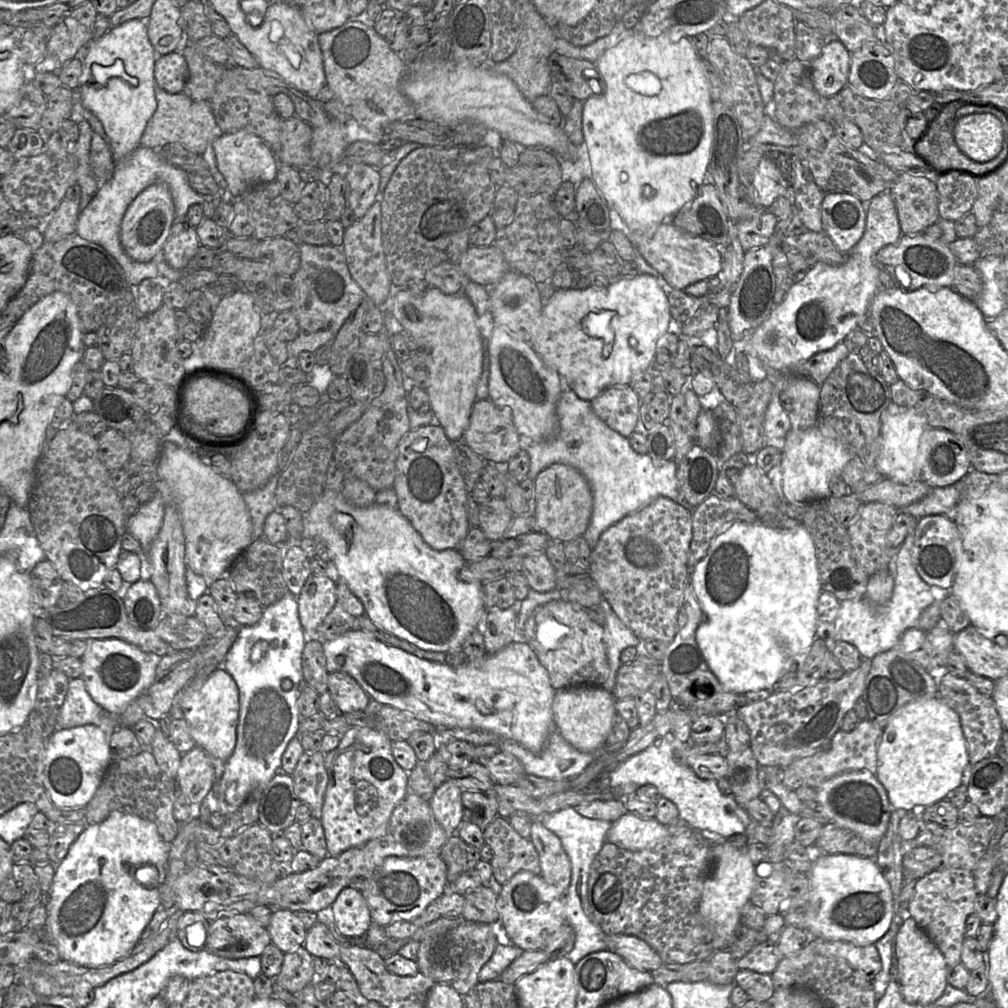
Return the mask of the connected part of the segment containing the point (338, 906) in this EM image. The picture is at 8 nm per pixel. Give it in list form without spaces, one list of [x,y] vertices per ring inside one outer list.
[[[345,887],[331,905],[337,931],[347,938],[363,938],[370,925],[371,915],[361,892]]]

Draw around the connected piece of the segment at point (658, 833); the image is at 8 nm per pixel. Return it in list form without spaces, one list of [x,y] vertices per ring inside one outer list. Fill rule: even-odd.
[[[626,813],[611,823],[606,841],[629,851],[641,851],[654,848],[668,835],[667,826],[655,818],[645,819]]]

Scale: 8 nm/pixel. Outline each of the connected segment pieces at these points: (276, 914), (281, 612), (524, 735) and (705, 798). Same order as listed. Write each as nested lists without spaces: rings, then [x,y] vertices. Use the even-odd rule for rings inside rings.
[[[276,910],[271,914],[267,931],[272,944],[283,953],[303,946],[307,930],[291,910]]]
[[[289,591],[280,600],[265,607],[255,625],[238,627],[237,638],[224,660],[224,669],[238,687],[237,740],[232,755],[224,765],[221,779],[212,786],[217,798],[217,811],[224,816],[235,812],[254,790],[264,788],[281,771],[281,759],[288,743],[299,736],[297,698],[306,684],[302,652],[307,638],[299,620],[297,597]],[[259,641],[266,642],[268,650],[258,663],[252,663],[250,652]]]
[[[350,629],[334,640],[323,642],[328,673],[342,671],[352,676],[370,699],[410,713],[415,718],[434,725],[437,730],[452,728],[484,730],[513,740],[533,753],[539,753],[552,731],[552,703],[556,691],[547,670],[526,642],[512,642],[482,660],[466,662],[459,667],[421,659],[402,649],[387,645],[373,635]]]
[[[669,733],[662,738],[658,738],[645,750],[627,758],[608,775],[609,787],[613,790],[616,800],[618,801],[620,798],[626,798],[628,795],[635,794],[637,788],[642,785],[653,785],[660,791],[663,797],[675,804],[679,812],[679,819],[691,828],[701,832],[703,838],[712,844],[721,839],[744,834],[746,828],[735,814],[735,807],[739,807],[739,805],[733,795],[723,795],[719,790],[716,779],[701,779],[690,767],[678,762],[674,756],[672,742],[673,737]]]

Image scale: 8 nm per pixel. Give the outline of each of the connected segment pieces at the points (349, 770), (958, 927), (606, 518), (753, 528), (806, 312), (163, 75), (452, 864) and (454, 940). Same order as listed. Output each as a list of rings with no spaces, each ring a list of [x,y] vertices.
[[[349,726],[342,734],[338,746],[325,753],[324,762],[328,782],[319,820],[324,831],[328,856],[338,856],[386,833],[393,810],[406,797],[408,772],[394,760],[390,739],[379,730],[368,727]]]
[[[961,868],[936,869],[917,880],[915,884],[907,915],[916,921],[941,951],[947,966],[961,962],[965,924],[968,916],[974,913],[977,894],[972,872]]]
[[[564,389],[556,403],[557,433],[554,437],[542,441],[524,441],[530,465],[528,478],[534,479],[539,472],[548,466],[561,463],[578,469],[587,479],[593,495],[591,519],[582,535],[593,550],[602,533],[626,516],[636,513],[659,497],[679,501],[677,464],[671,460],[659,460],[648,454],[639,454],[631,447],[628,438],[607,426],[593,411],[589,401],[580,399],[571,389]]]
[[[760,520],[753,523],[733,522],[723,529],[711,542],[706,556],[691,571],[693,593],[701,607],[705,620],[698,626],[695,639],[705,661],[726,691],[736,694],[773,691],[783,674],[796,671],[798,664],[803,664],[816,639],[817,603],[822,591],[819,582],[816,549],[814,541],[803,524],[791,529],[774,529],[767,527]]]
[[[884,191],[878,194],[877,196],[873,197],[871,201],[868,202],[869,204],[867,207],[864,233],[861,239],[858,241],[858,243],[847,253],[847,257],[844,263],[838,266],[834,266],[826,264],[824,262],[817,262],[806,271],[806,273],[800,278],[800,280],[794,281],[789,290],[787,291],[787,294],[784,297],[783,301],[772,309],[770,315],[766,318],[765,321],[763,321],[757,328],[755,328],[753,331],[750,332],[749,335],[746,336],[746,347],[745,352],[743,353],[745,353],[746,355],[752,355],[757,357],[762,361],[765,367],[770,367],[778,371],[790,371],[794,366],[797,366],[801,362],[809,359],[816,353],[832,349],[838,343],[847,339],[850,336],[850,334],[857,329],[862,317],[869,312],[869,308],[873,297],[881,288],[879,277],[880,269],[877,267],[875,263],[875,256],[882,247],[895,243],[900,239],[902,235],[895,203],[889,191]]]
[[[181,51],[161,55],[155,61],[154,77],[156,84],[167,93],[182,93],[189,77],[189,68]]]
[[[456,834],[448,837],[439,856],[446,865],[448,888],[463,872],[474,869],[481,860],[479,850],[465,843]]]
[[[459,919],[438,941],[433,938],[422,940],[415,962],[419,972],[431,978],[435,983],[447,984],[460,996],[465,996],[479,981],[478,974],[491,958],[498,943],[512,945],[496,925]]]

